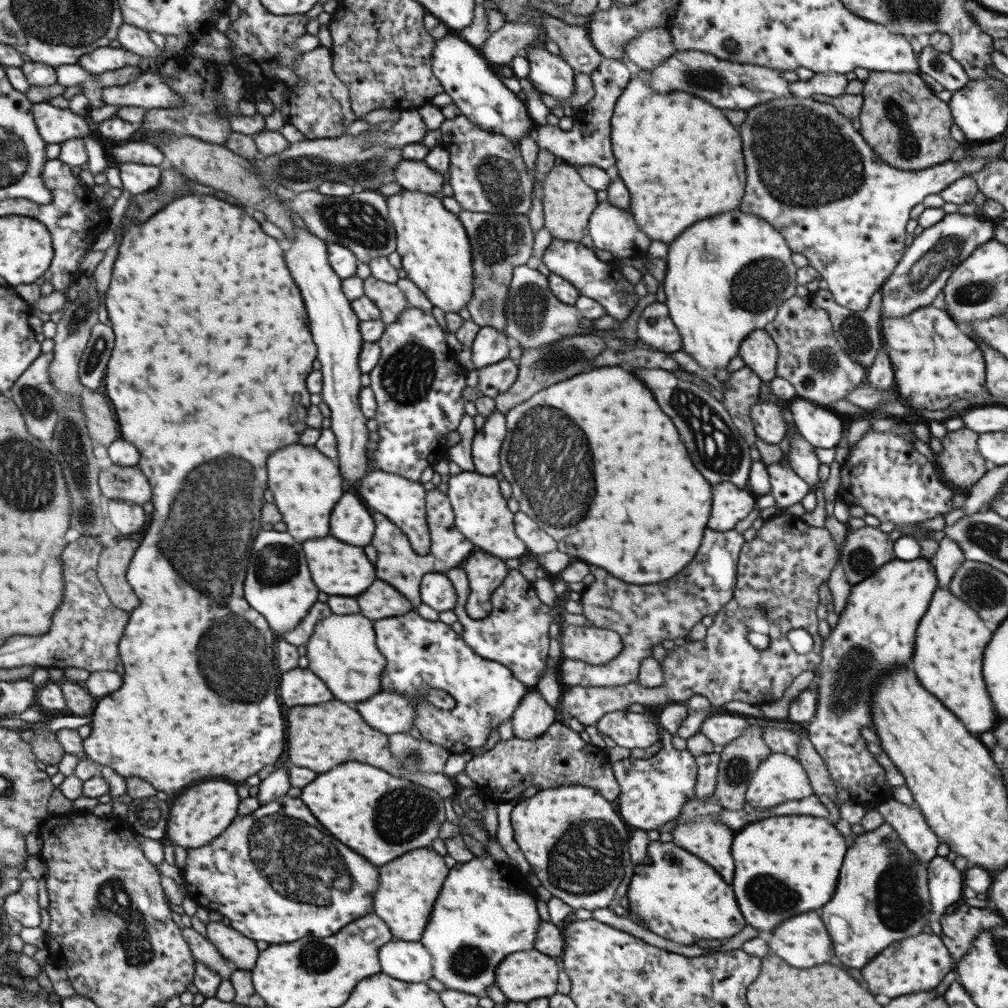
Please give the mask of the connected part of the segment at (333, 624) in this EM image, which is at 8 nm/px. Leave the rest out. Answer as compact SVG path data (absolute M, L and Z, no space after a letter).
M362 614L330 616L316 624L316 630L306 646L310 670L320 676L334 696L342 702L362 702L379 693L380 675L386 657L378 651L373 621Z

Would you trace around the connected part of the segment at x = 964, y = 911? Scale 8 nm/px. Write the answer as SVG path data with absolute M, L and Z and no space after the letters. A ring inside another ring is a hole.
M956 905L954 912L944 914L940 919L942 933L939 937L949 950L953 962L959 962L973 940L983 930L1007 926L1005 920L992 905L986 908L977 908L968 905Z

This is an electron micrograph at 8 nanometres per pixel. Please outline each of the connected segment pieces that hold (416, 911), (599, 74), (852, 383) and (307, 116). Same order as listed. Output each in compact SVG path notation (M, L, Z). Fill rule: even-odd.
M426 848L406 852L392 860L392 864L384 864L380 868L380 888L374 896L374 912L389 926L394 939L418 942L422 938L448 873L444 857Z
M604 58L600 66L592 72L591 79L594 87L594 97L574 116L577 126L564 131L559 126L537 126L535 129L536 142L539 148L548 150L555 157L562 159L565 164L572 166L590 165L607 171L614 165L614 154L611 141L611 119L618 98L630 80L630 71L621 60Z
M796 294L785 300L764 329L777 344L777 377L790 382L798 398L828 408L865 380L866 369L840 346L829 314L813 302L812 294L804 298Z
M319 45L314 50L303 53L295 64L294 72L305 81L288 87L287 103L281 107L286 124L298 129L307 140L338 137L348 126L354 124L356 116L351 107L349 88L334 72L331 48Z

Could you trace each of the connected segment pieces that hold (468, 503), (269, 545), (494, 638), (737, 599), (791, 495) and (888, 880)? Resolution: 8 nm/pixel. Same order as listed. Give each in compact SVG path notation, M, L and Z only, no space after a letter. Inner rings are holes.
M462 471L452 475L448 481L448 500L455 514L456 528L475 544L477 550L490 552L504 561L528 555L525 542L515 533L513 516L506 499L500 493L498 480L494 475L482 475L476 471Z
M260 530L252 544L244 596L250 606L268 620L270 628L280 634L296 628L308 614L308 608L318 602L318 588L310 578L304 550L288 532Z
M451 568L446 574L457 593L457 604L453 609L463 626L462 640L478 656L507 666L513 675L530 688L539 681L539 675L547 666L550 636L548 628L554 620L551 608L541 602L531 582L518 569L512 569L502 585L492 592L492 612L484 619L474 620L467 616L465 607L471 593L464 569Z
M783 511L764 520L756 536L742 545L737 562L734 595L732 600L714 616L713 624L707 628L706 637L702 641L687 640L682 647L675 646L667 651L664 660L660 662L662 672L665 674L665 682L654 688L642 686L639 680L624 686L570 686L562 695L558 720L567 724L569 717L573 717L585 727L592 726L610 712L628 711L632 704L641 704L647 710L659 713L668 705L685 706L689 698L695 694L706 696L710 705L714 707L724 706L732 700L740 700L756 706L780 700L784 690L794 682L796 676L804 670L814 670L821 662L822 641L818 631L818 617L816 617L819 605L818 589L821 584L828 583L828 577L837 566L837 560L839 560L839 548L826 527L807 525L801 517ZM758 614L766 617L769 626L766 639L770 644L765 650L758 650L749 643L752 620ZM795 628L808 630L814 639L812 651L801 655L793 650L787 636L790 630Z
M773 463L767 466L771 482L771 494L778 503L778 508L798 504L813 488L794 472L788 465Z
M882 823L878 828L856 835L854 838L856 838L854 846L848 848L844 866L840 870L836 894L832 896L830 904L818 910L818 914L832 936L836 956L842 960L842 964L862 968L892 942L920 934L922 928L929 922L932 901L928 886L927 863L920 862L918 857L906 848L907 844L891 824Z

